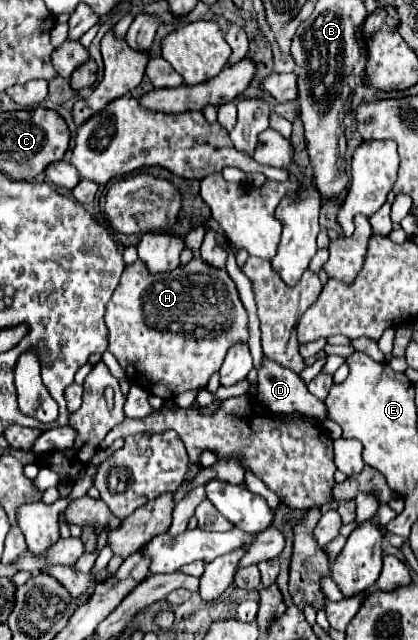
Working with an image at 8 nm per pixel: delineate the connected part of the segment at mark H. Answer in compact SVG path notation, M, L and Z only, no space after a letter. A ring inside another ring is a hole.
M201 257L191 259L187 265L169 273L149 273L141 259L127 265L111 301L107 303L103 319L109 331L107 351L115 355L129 381L165 401L175 399L183 391L205 387L209 377L223 365L227 347L231 347L235 339L243 339L243 343L249 339L247 311L239 299L235 283L225 269L215 269Z

